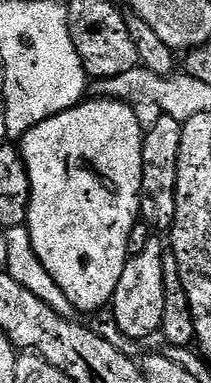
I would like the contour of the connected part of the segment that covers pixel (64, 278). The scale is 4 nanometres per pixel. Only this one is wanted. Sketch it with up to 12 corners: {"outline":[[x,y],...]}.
{"outline":[[82,100],[20,138],[31,247],[80,313],[141,216],[137,110]]}

